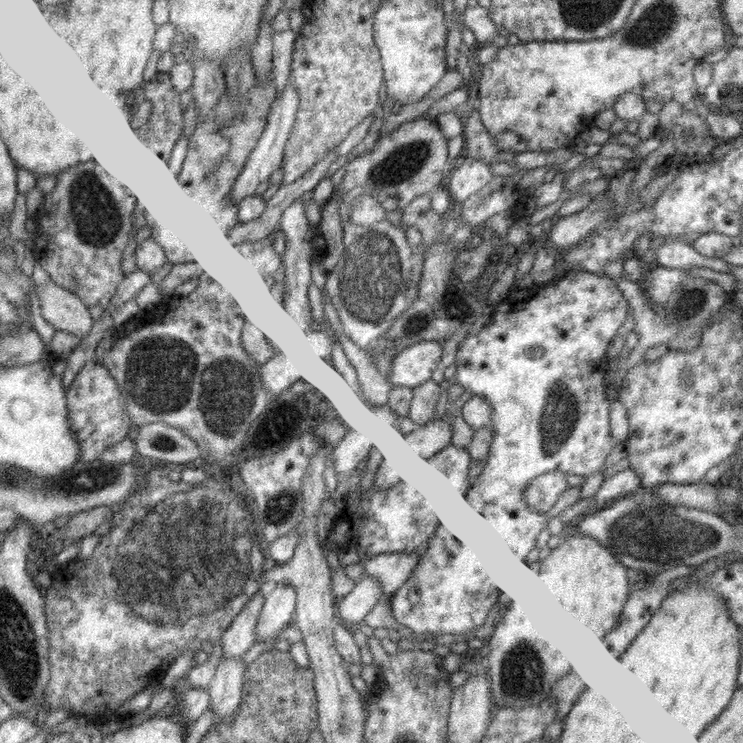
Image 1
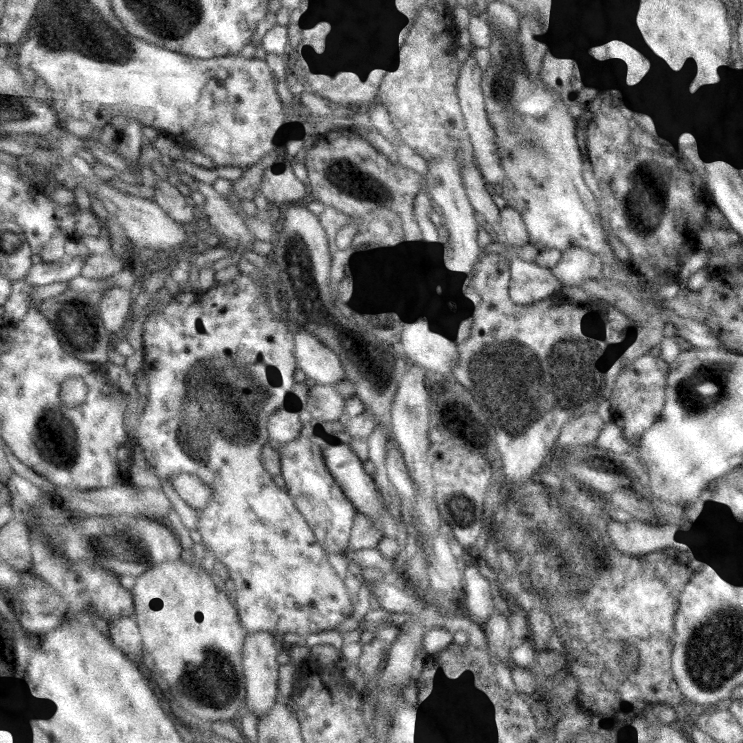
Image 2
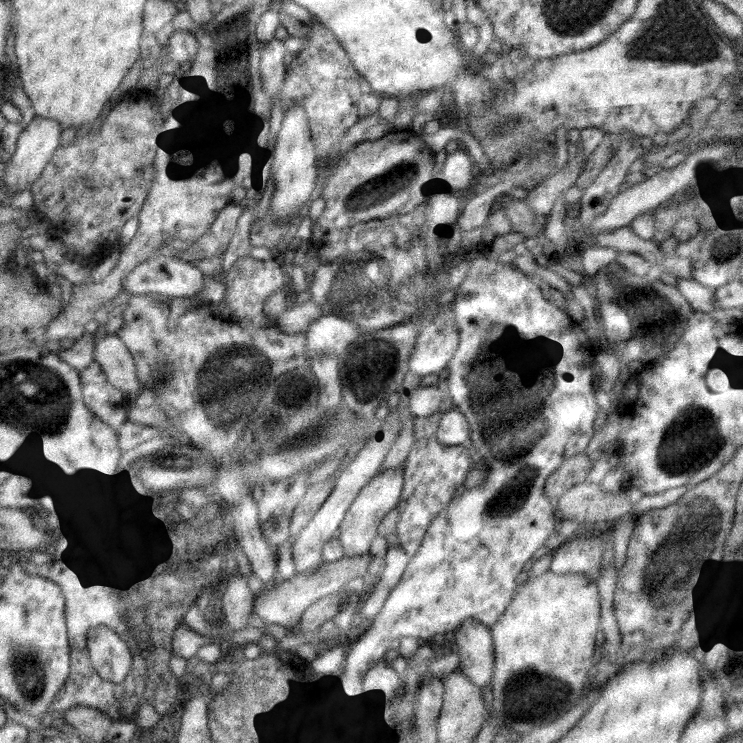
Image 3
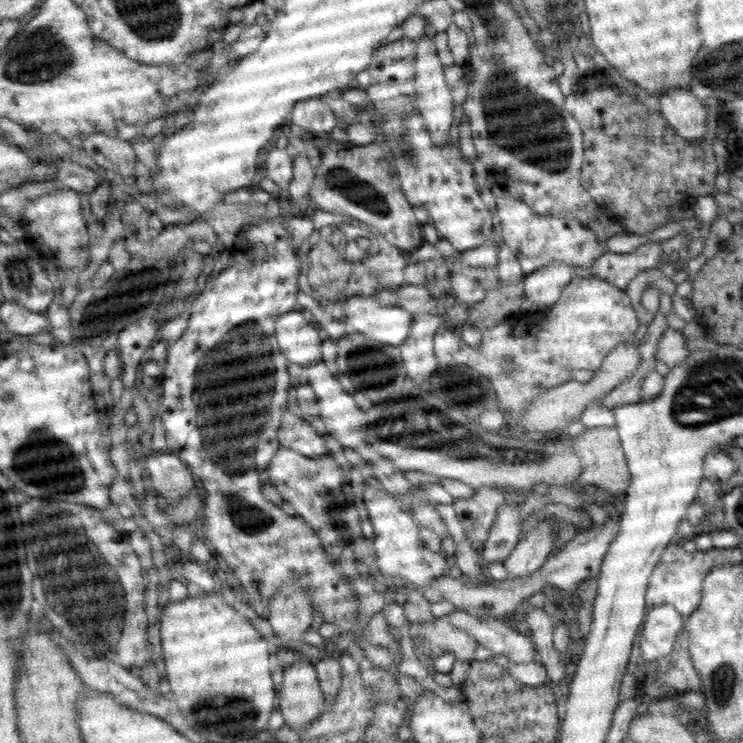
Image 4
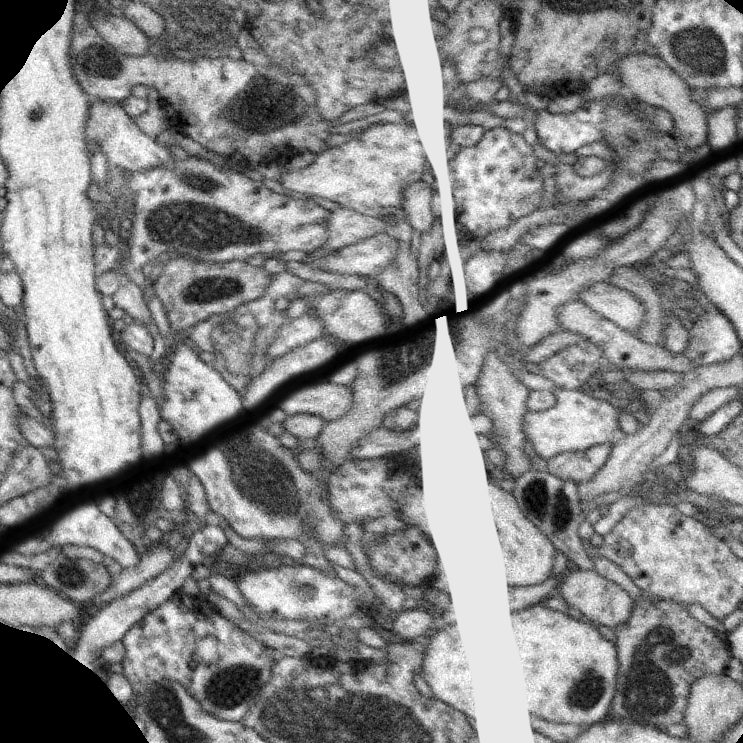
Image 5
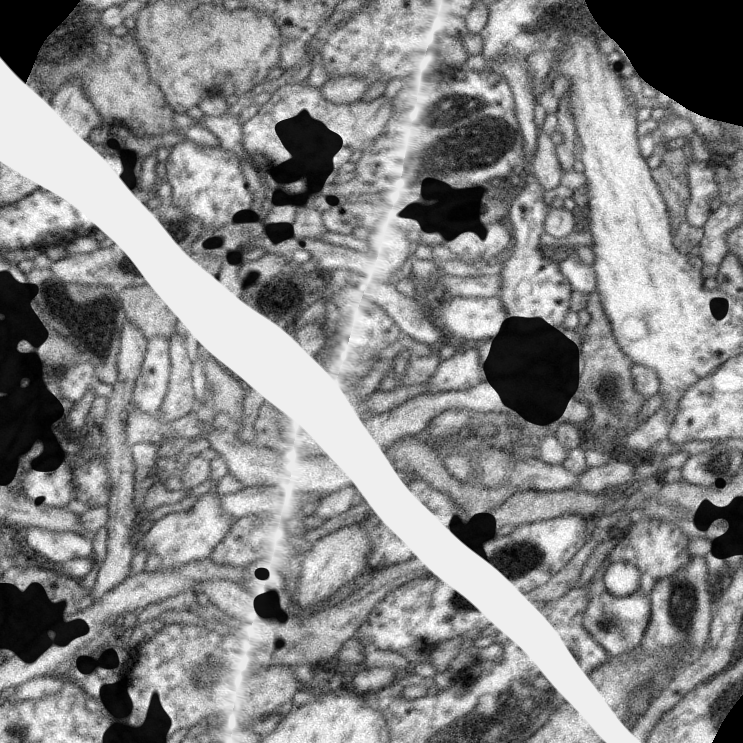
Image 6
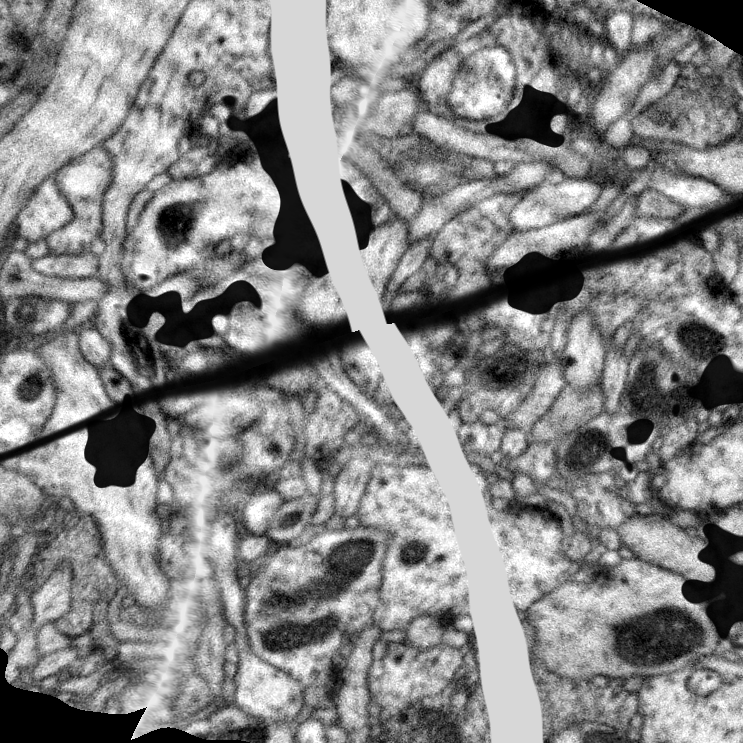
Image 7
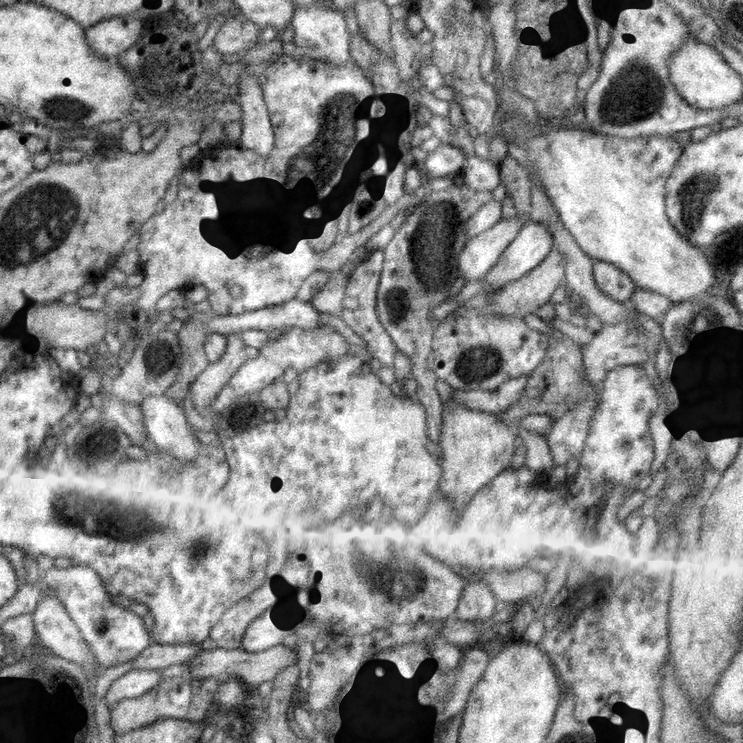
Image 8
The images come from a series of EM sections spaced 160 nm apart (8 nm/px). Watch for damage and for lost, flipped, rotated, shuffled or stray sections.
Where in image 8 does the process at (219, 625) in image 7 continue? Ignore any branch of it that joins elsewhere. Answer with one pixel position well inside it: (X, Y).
(372, 15)

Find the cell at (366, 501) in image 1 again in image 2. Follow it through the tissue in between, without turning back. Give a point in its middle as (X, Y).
(320, 497)

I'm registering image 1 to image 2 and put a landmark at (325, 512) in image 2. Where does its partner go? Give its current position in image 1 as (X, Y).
(406, 522)

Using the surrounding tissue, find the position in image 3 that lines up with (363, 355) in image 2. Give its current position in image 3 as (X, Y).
(379, 355)

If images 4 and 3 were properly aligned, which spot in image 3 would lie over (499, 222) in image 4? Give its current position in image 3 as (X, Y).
(236, 228)

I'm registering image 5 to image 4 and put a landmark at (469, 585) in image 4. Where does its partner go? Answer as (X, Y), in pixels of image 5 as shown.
(616, 402)

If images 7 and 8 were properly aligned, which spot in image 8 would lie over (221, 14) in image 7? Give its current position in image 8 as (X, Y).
(624, 653)

